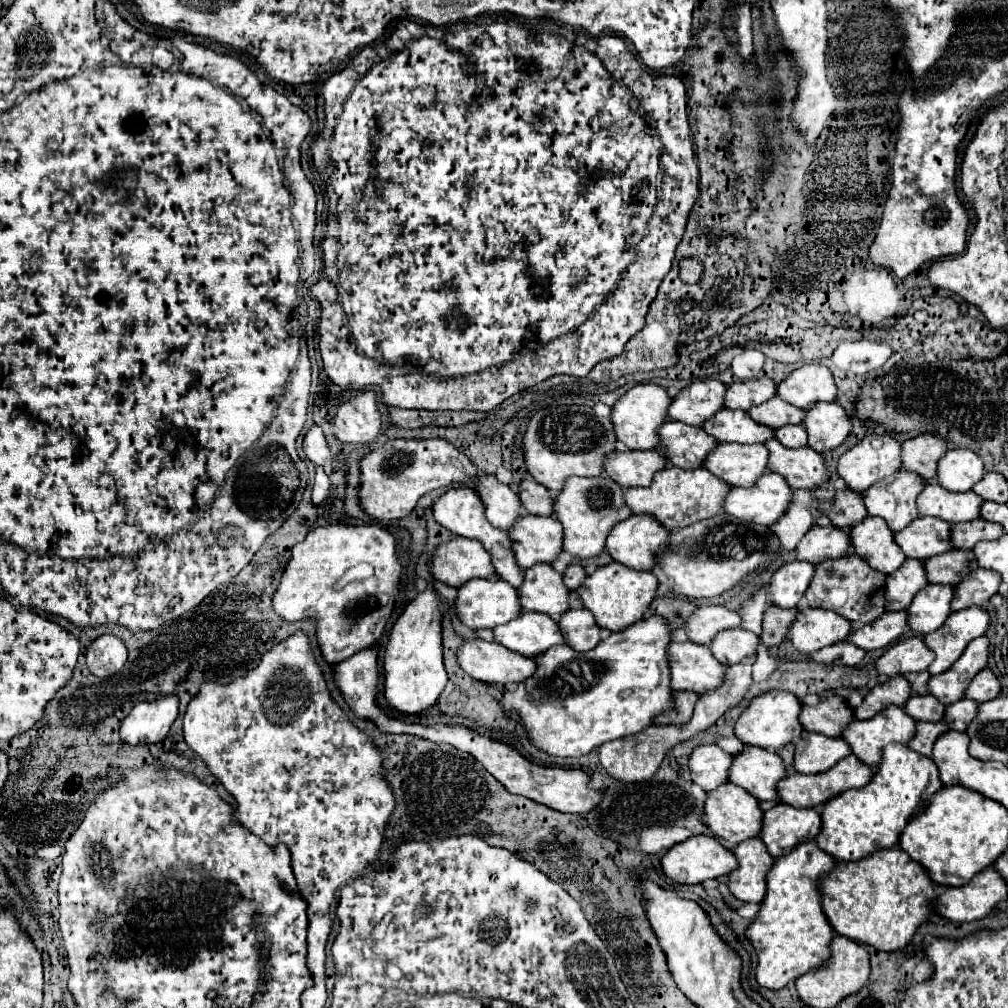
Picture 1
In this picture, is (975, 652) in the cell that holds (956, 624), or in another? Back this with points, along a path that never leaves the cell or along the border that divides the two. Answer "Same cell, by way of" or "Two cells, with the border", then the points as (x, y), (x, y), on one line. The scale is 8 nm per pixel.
Two cells, with the border (930, 676), (942, 674), (945, 670), (948, 670), (957, 662), (965, 648), (975, 638), (985, 635)

